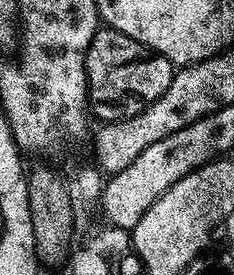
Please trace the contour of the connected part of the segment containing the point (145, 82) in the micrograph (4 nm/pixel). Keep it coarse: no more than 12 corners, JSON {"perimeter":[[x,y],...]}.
{"perimeter":[[100,27],[86,95],[102,123],[156,103],[176,72],[128,35]]}

